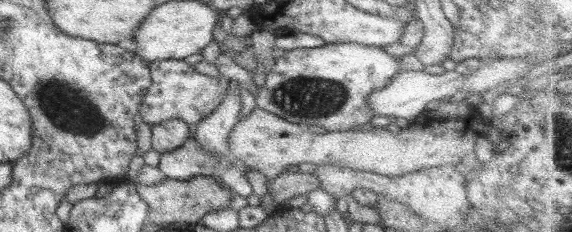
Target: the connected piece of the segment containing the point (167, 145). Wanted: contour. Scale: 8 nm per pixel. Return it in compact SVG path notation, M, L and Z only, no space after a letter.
M165 120L163 124L153 124L153 126L150 126L150 145L159 154L168 153L180 147L190 134L191 129L187 124L183 124L181 120Z

